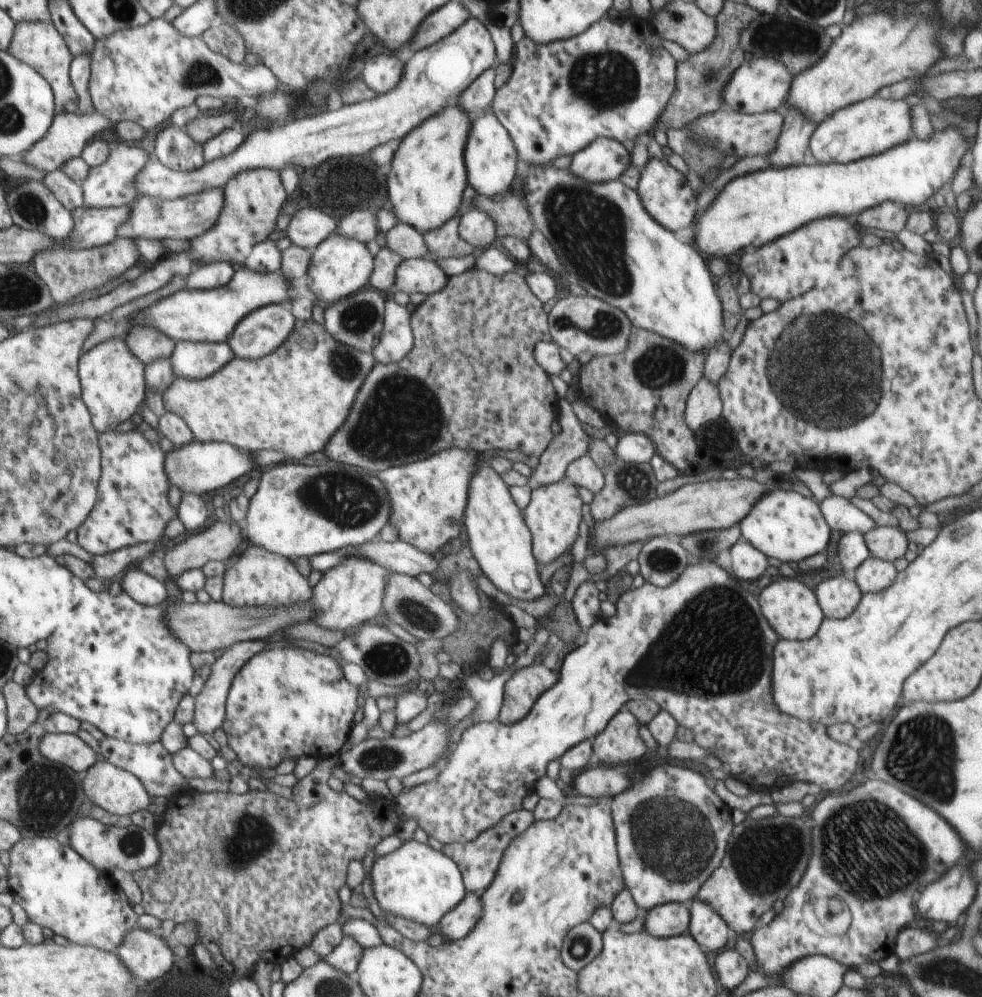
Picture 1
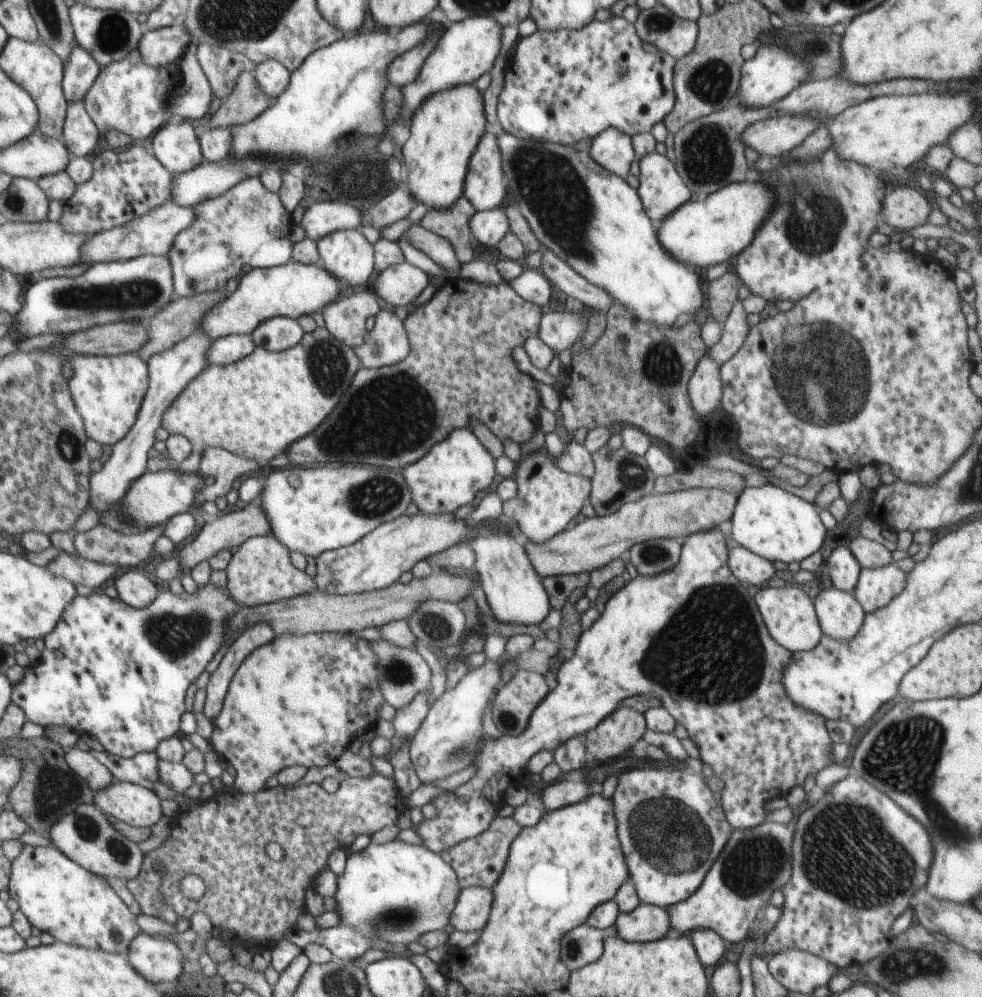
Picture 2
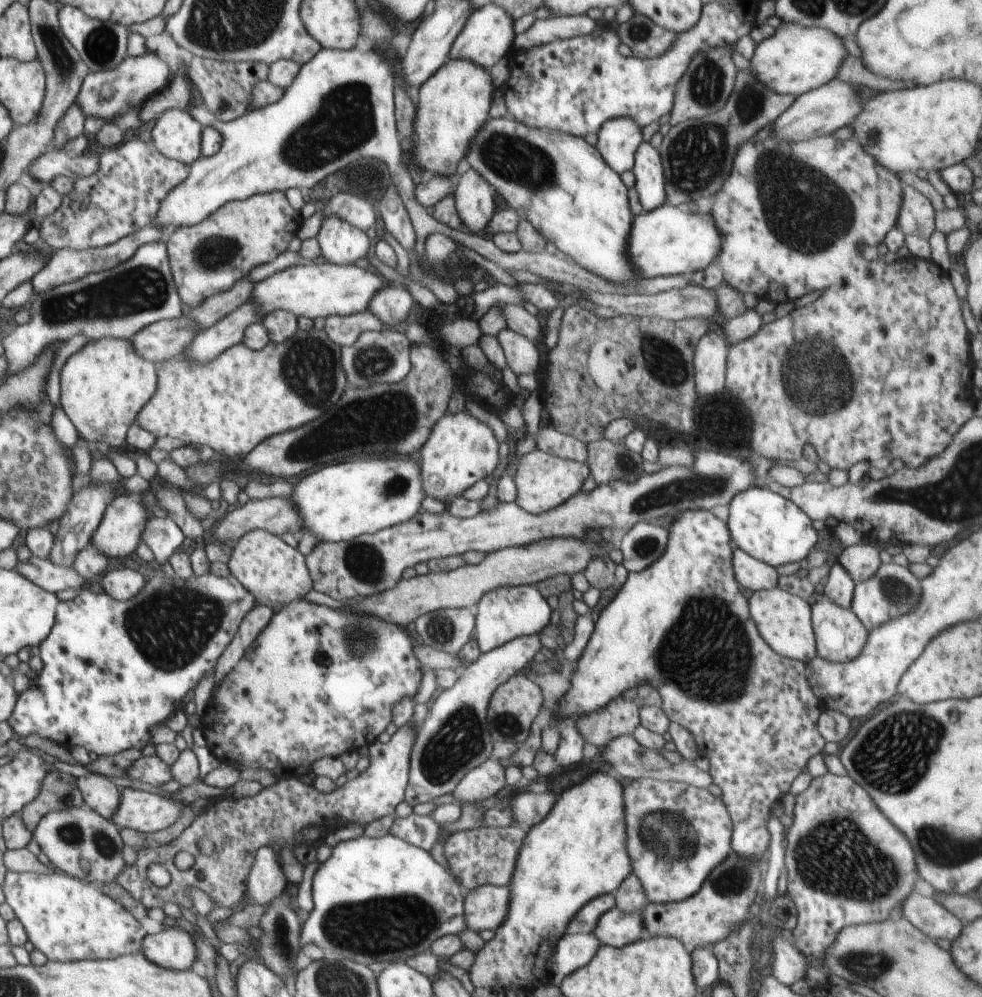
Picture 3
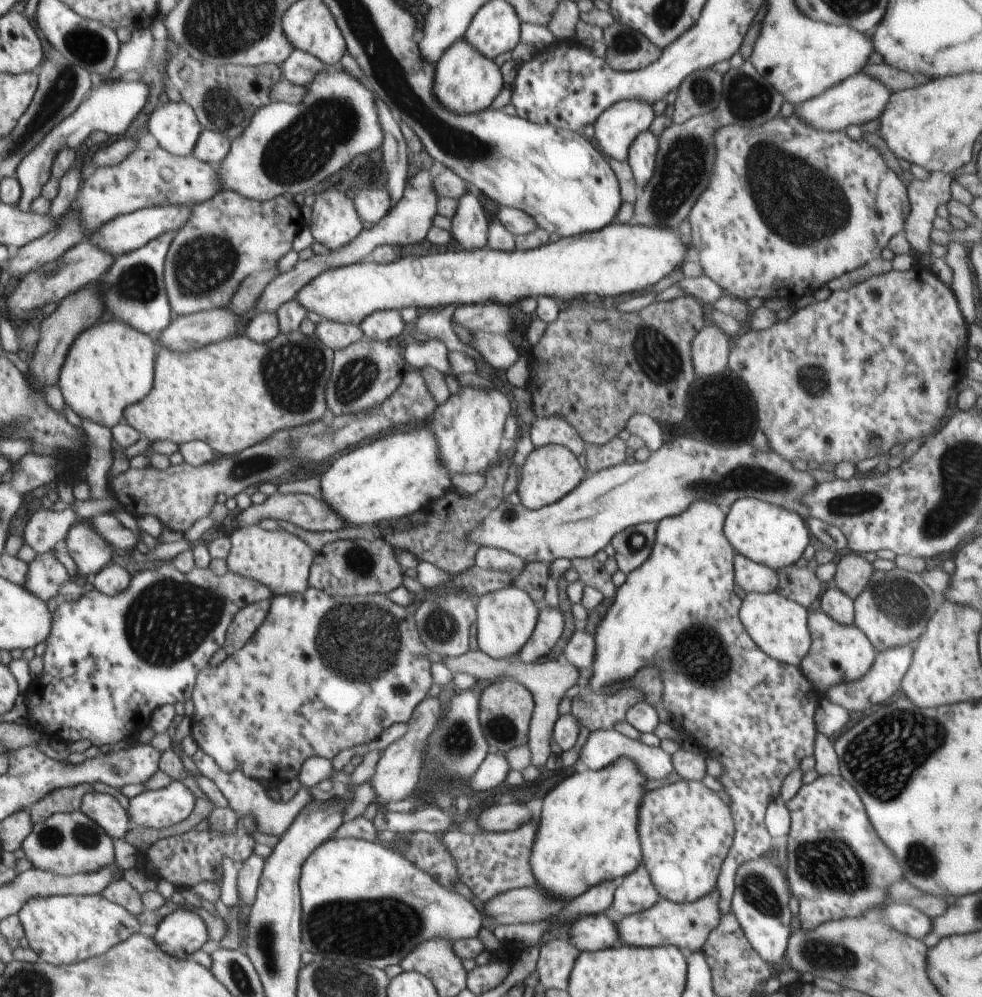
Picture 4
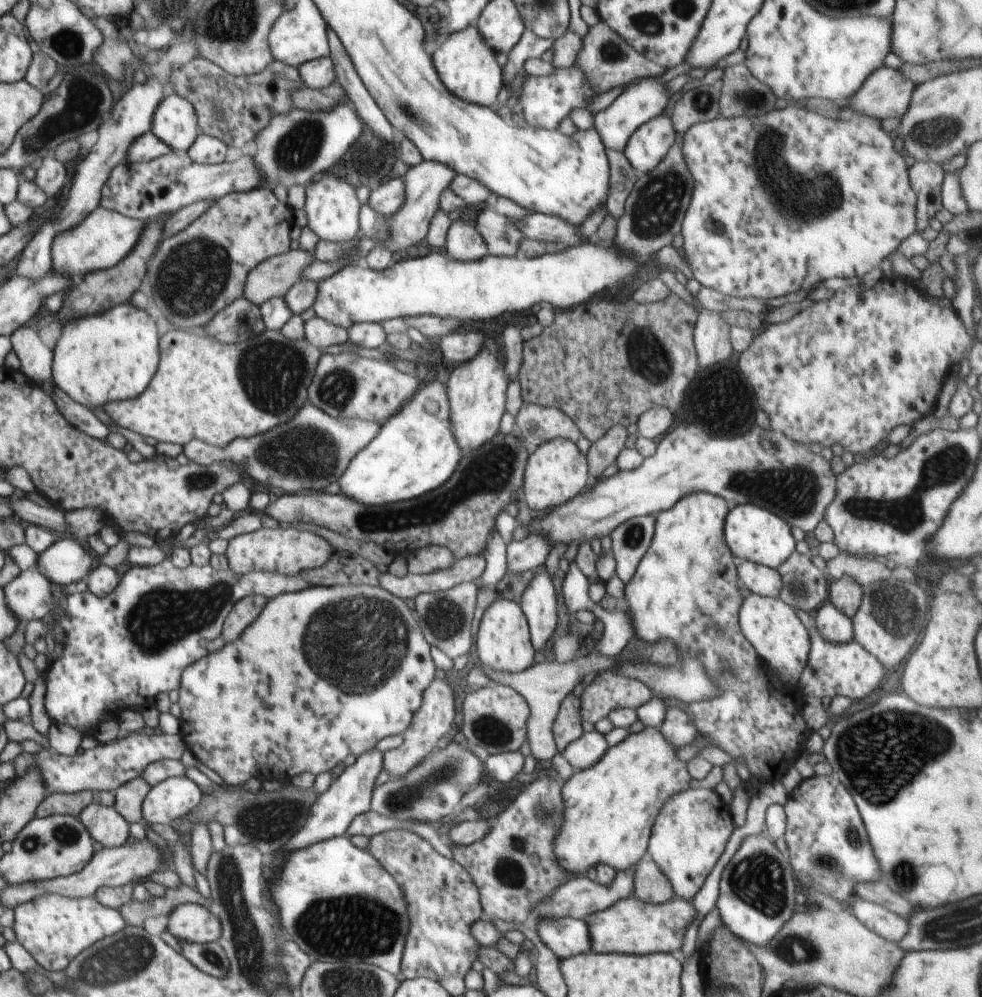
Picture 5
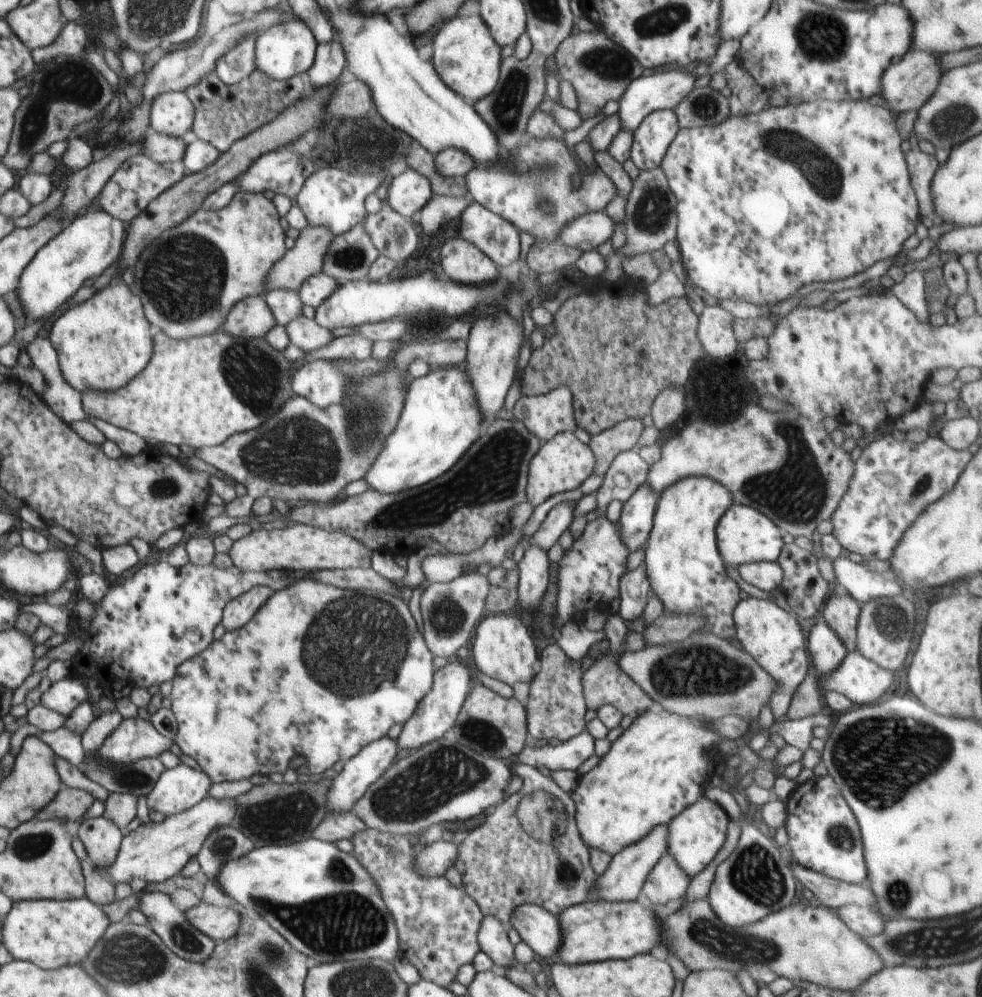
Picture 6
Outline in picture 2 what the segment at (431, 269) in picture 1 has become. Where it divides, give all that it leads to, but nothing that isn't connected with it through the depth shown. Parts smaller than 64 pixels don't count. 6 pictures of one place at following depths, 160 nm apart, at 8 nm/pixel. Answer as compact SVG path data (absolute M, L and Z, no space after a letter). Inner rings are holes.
M404 262L379 272L372 291L379 296L383 306L393 309L414 303L428 284L428 276L422 269Z

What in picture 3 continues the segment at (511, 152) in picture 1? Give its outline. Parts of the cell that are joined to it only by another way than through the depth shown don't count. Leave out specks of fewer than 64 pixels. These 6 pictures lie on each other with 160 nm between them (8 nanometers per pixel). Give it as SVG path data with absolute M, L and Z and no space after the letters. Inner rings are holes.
M472 168L460 176L453 197L461 224L471 233L485 233L495 213L494 195L494 187Z

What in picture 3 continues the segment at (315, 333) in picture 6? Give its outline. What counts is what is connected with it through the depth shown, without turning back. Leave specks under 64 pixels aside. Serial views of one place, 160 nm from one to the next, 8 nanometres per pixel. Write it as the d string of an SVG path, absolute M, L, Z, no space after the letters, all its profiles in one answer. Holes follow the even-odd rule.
M369 309L364 312L343 317L334 315L326 320L325 331L331 342L341 347L352 346L358 337L366 331L382 331L384 325L371 314Z

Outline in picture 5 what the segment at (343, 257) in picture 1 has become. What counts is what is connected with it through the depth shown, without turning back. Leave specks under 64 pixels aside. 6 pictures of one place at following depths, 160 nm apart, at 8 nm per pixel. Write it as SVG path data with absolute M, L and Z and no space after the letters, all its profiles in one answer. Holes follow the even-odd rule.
M322 174L306 184L305 190L306 199L303 208L306 211L307 225L317 240L324 239L344 247L350 244L354 237L360 235L361 204L356 197L356 189L352 185L332 174L326 174L326 176Z

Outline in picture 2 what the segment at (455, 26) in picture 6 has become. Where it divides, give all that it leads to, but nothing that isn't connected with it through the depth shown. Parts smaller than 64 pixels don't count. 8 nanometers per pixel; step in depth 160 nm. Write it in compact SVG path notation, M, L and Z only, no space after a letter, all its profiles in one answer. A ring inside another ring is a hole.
M474 84L456 85L428 97L418 112L414 112L410 138L402 148L402 158L408 168L408 188L415 201L422 202L429 209L452 209L451 206L460 198L465 185L468 165L480 139L486 133L484 101Z

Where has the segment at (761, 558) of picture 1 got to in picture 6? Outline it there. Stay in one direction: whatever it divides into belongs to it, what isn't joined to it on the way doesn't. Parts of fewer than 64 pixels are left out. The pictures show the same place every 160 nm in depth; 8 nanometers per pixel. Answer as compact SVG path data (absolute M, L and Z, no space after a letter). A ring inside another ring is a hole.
M777 560L744 563L736 569L748 584L766 592L779 590L783 579L783 570Z

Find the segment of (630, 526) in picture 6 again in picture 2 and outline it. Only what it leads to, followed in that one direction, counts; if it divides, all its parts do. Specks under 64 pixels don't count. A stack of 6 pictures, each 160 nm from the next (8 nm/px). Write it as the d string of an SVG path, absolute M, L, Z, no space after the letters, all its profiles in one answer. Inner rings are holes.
M650 539L632 546L627 557L640 575L654 576L670 570L679 561L681 545L676 539Z

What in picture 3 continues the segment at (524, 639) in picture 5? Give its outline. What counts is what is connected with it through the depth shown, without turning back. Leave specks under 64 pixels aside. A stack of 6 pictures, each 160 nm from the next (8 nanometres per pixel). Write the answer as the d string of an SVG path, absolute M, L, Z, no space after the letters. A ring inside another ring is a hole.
M534 585L500 587L482 596L475 606L475 636L482 653L490 652L516 637L540 633L550 622L551 608Z

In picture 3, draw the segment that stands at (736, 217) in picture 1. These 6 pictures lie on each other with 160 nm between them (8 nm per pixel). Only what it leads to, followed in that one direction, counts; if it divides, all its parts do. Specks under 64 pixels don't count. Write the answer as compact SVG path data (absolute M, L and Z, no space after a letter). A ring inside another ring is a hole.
M662 204L646 214L634 216L627 250L629 260L644 279L680 274L688 274L689 277L714 263L722 243L721 233L709 213L700 216L697 212L691 214L683 206Z

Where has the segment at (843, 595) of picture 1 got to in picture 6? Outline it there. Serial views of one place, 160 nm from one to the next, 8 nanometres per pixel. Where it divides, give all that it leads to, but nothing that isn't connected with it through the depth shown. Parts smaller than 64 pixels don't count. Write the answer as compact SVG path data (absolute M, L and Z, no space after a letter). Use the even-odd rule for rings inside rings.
M858 650L848 652L833 673L817 678L826 691L847 696L854 706L876 704L894 682L892 671L878 666Z

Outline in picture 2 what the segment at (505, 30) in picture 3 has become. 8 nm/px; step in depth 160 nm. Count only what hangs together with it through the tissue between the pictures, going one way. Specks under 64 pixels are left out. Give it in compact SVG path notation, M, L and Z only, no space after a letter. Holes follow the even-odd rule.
M470 17L447 24L436 48L426 59L418 78L402 88L402 114L408 116L418 110L428 97L456 85L474 84L484 73L489 73L502 48L503 26L492 17Z

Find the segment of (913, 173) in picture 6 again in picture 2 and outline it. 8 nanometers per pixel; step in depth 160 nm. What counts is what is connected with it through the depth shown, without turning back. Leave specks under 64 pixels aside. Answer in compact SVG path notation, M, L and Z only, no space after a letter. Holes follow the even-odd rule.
M900 185L885 195L881 217L898 230L910 230L929 222L933 205L922 189Z

